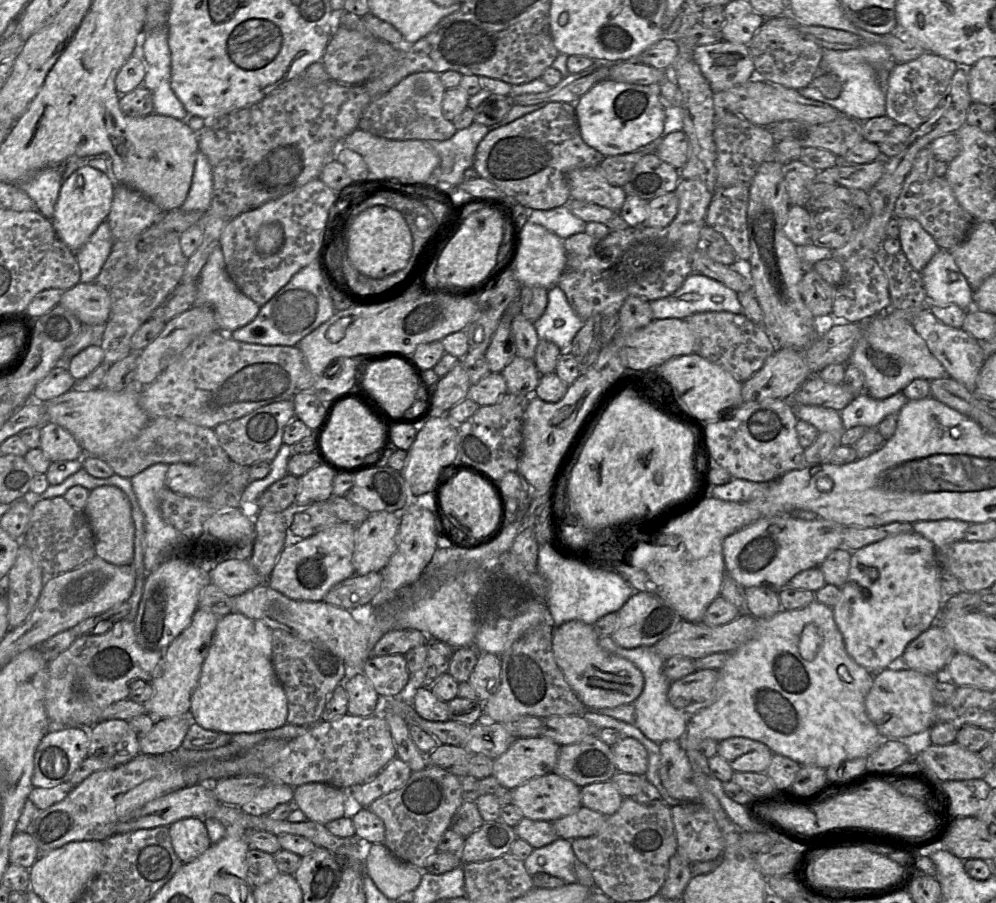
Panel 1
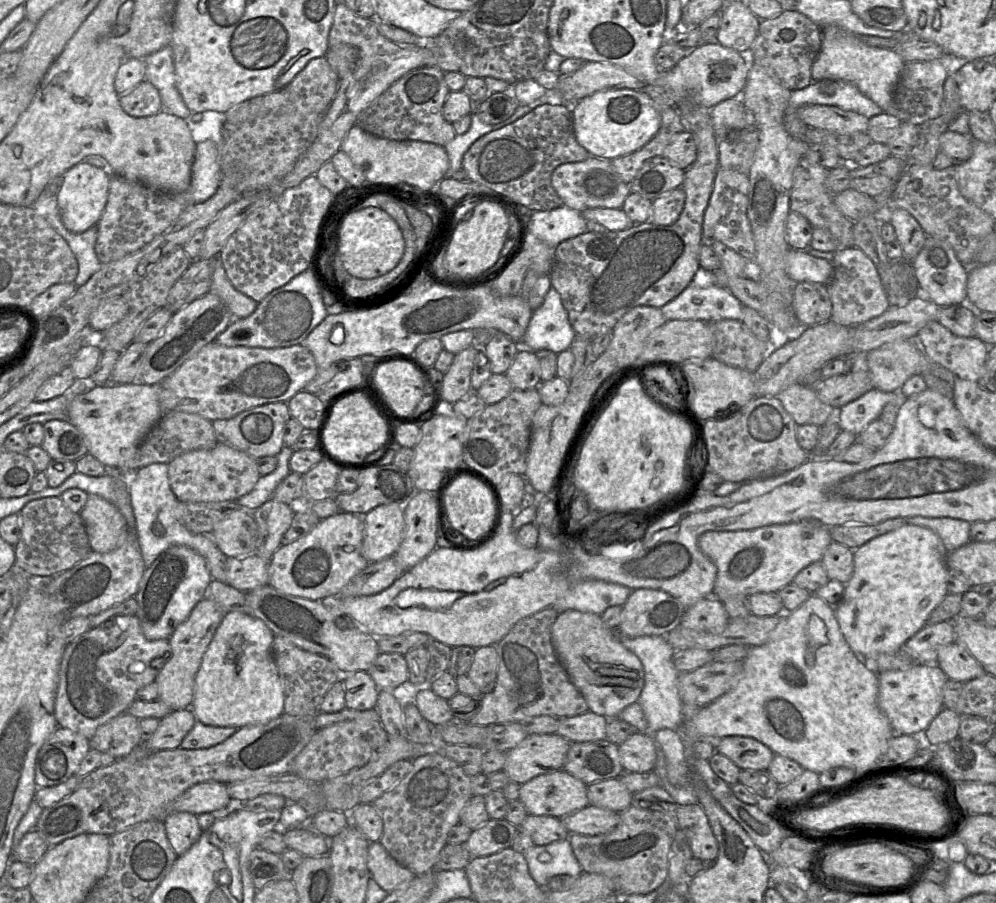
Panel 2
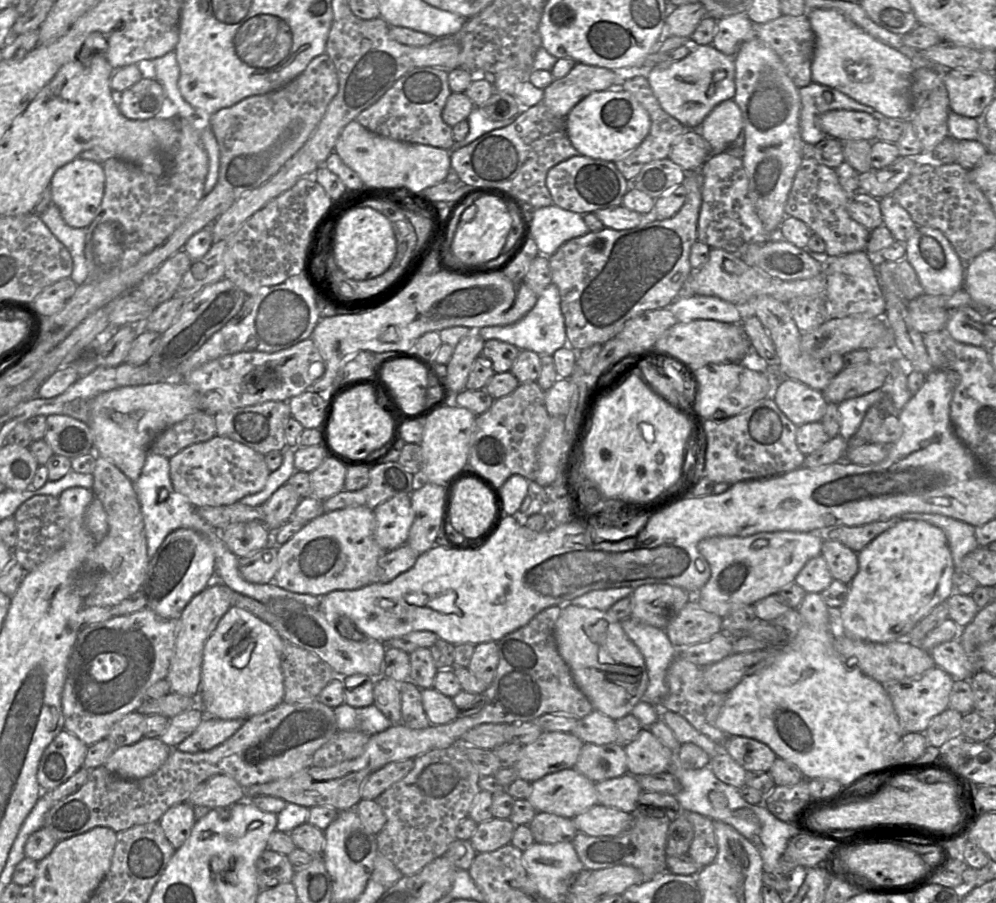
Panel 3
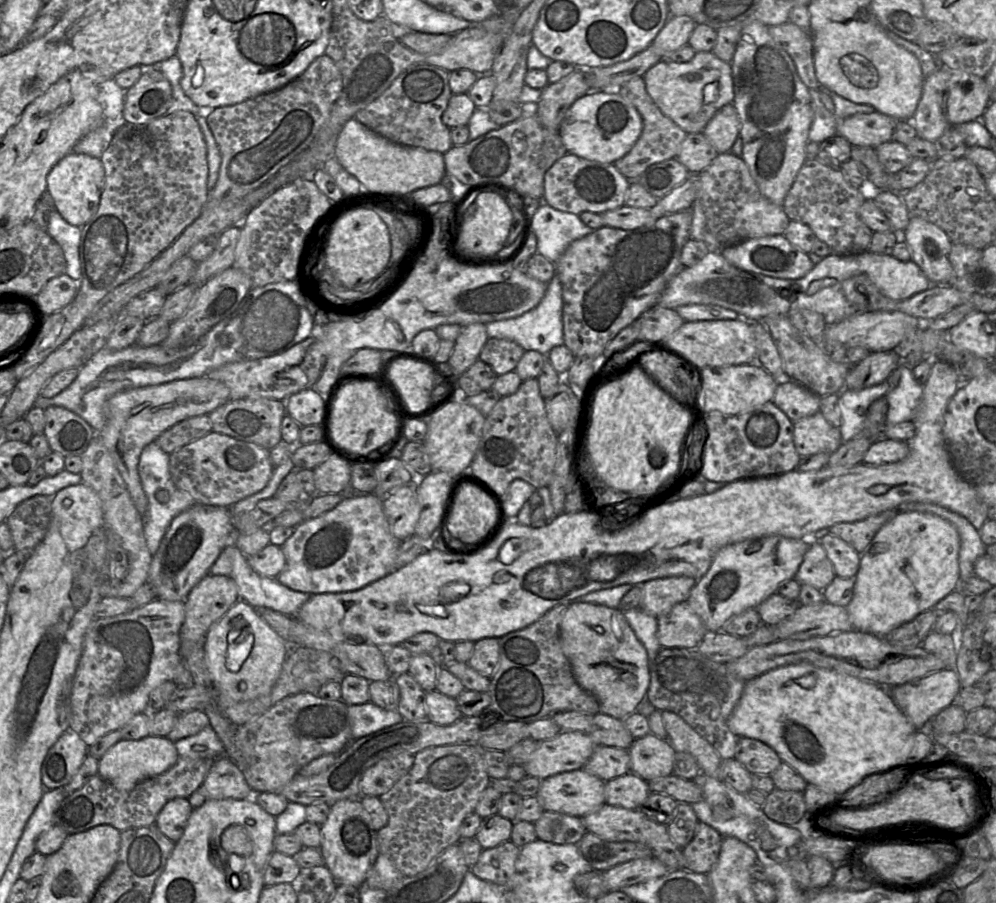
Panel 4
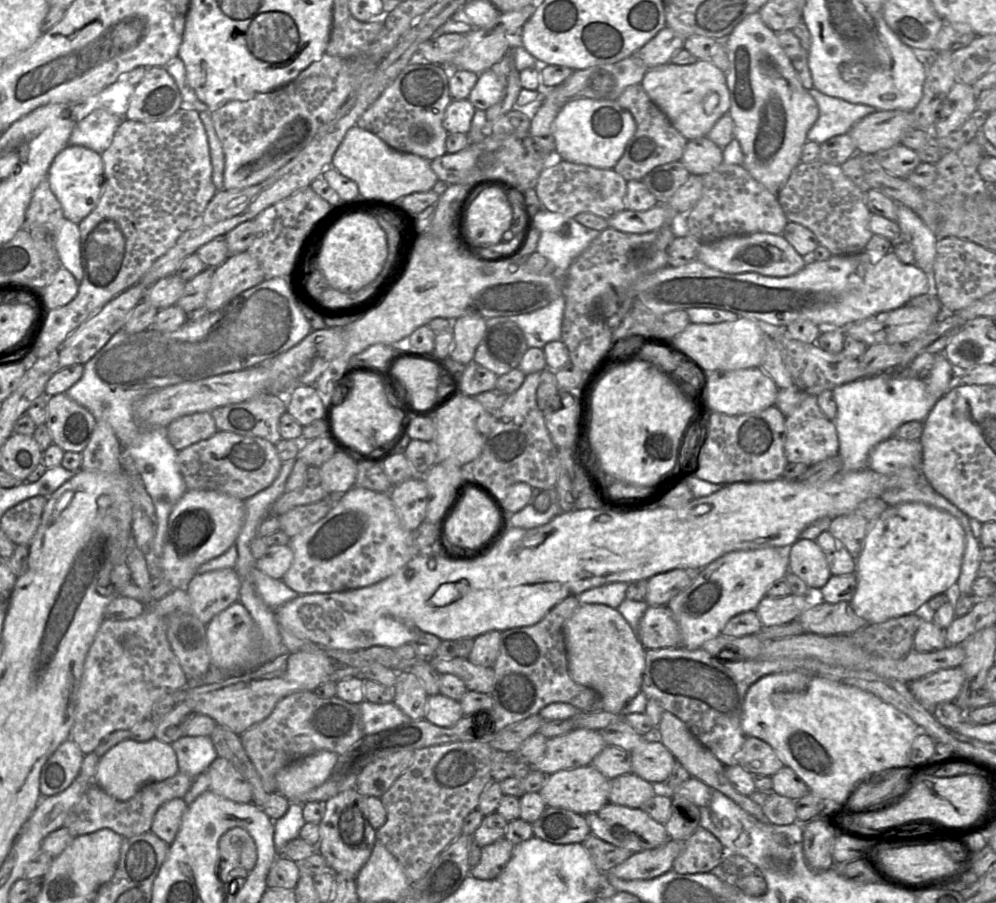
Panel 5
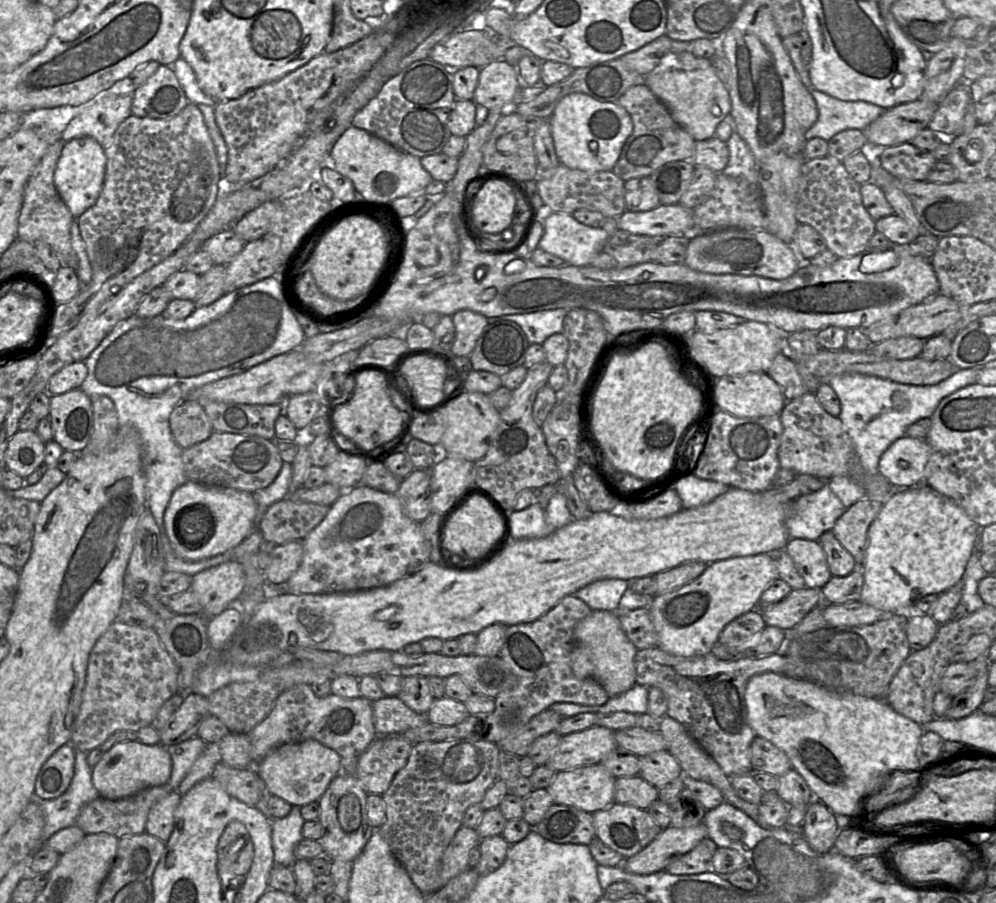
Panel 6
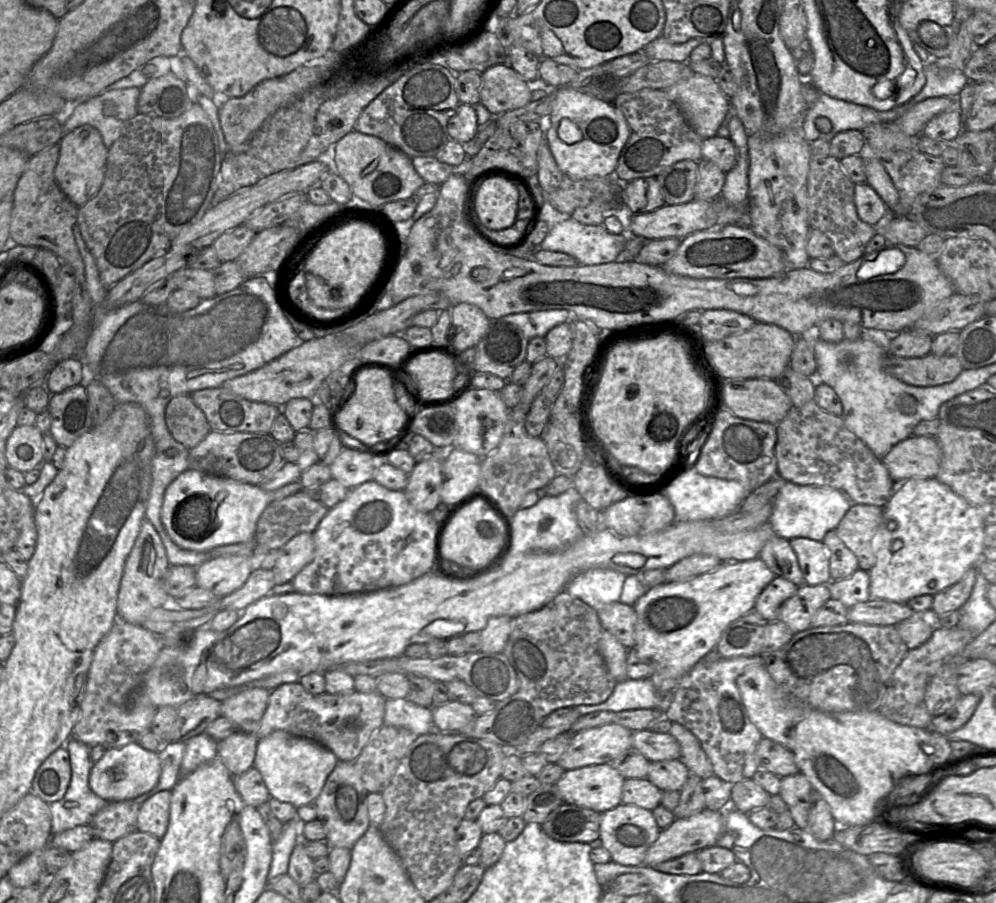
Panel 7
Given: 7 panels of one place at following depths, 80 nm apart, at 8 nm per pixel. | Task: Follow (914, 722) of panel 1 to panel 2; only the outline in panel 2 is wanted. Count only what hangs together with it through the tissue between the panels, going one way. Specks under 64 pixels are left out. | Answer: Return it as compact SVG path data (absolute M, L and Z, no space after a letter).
M913 664L906 669L878 673L878 678L878 704L895 734L925 731L944 708L943 687L948 678L937 664Z

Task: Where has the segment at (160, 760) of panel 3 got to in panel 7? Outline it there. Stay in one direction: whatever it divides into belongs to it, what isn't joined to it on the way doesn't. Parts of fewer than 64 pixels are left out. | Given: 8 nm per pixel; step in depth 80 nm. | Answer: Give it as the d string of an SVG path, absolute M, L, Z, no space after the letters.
M139 743L108 749L103 757L94 763L89 776L91 790L108 802L126 801L138 798L151 791L161 775L158 752L144 749Z

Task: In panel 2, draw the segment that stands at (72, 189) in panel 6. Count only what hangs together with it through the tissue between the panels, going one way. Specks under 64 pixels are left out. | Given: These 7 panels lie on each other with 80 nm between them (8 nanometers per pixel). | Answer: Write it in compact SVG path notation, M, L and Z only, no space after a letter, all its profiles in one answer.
M79 162L63 173L58 187L56 184L56 198L61 220L69 231L81 233L96 226L107 201L109 179L107 171L85 162Z

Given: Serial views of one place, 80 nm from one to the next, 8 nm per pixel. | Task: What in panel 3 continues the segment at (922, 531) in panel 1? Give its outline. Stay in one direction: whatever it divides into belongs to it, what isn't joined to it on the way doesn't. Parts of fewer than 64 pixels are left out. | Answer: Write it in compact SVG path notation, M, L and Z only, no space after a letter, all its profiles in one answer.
M904 513L896 515L901 520L922 520L943 530L948 540L953 563L961 569L965 555L979 547L975 537L975 527L963 521L940 514Z

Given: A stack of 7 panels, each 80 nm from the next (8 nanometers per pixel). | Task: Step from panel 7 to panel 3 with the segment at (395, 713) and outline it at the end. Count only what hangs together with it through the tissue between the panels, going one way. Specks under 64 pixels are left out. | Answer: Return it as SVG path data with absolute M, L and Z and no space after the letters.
M342 704L333 709L338 731L360 731L367 735L374 735L393 725L373 704L363 708Z

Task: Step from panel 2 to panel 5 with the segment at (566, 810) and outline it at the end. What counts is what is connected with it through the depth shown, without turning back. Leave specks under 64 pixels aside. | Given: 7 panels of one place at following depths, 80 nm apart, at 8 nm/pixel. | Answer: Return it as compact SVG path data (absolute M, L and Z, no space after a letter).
M594 766L558 771L548 776L539 794L547 807L586 815L609 803L610 780Z

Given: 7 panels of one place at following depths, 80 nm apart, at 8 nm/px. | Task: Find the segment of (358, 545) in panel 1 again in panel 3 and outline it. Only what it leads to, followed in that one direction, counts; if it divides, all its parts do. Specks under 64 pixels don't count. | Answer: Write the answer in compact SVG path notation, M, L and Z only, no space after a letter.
M398 494L374 510L375 539L384 552L406 544L414 520L410 494Z

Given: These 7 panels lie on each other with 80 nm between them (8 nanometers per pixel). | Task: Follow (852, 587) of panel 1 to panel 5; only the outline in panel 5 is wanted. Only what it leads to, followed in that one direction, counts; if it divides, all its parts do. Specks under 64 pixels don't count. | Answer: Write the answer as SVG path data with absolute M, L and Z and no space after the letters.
M907 502L897 504L894 506L889 506L880 515L878 520L873 524L873 526L868 531L863 550L856 559L855 575L857 578L857 587L854 596L850 601L854 612L858 616L866 620L868 624L882 623L891 618L908 615L912 613L923 613L925 604L932 597L944 593L951 593L951 595L953 595L953 590L960 576L964 550L965 550L965 531L960 522L948 512L939 510L926 504L915 502Z

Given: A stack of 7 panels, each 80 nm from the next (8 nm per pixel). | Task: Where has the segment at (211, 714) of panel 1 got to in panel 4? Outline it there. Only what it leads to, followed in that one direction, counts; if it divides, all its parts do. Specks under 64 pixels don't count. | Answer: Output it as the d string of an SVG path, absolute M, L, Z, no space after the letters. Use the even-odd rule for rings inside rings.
M243 600L211 626L204 642L205 663L213 687L219 696L230 697L235 702L269 695L281 674L288 649L289 644ZM241 682L246 684L243 691L239 689Z

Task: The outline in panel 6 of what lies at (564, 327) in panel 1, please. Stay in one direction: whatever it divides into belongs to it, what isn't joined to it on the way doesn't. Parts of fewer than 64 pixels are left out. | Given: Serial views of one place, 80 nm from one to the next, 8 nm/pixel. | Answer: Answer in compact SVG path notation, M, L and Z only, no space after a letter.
M559 308L503 315L488 318L488 324L504 320L513 321L522 328L530 344L543 344L551 335L563 332L567 312L568 310Z

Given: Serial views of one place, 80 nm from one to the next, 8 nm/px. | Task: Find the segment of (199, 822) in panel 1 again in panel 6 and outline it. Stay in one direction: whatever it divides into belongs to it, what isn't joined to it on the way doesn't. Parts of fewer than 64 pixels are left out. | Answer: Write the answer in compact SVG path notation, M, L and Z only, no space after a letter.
M173 790L160 799L148 814L146 833L166 843L173 832L174 815L181 798L181 794L177 790Z

